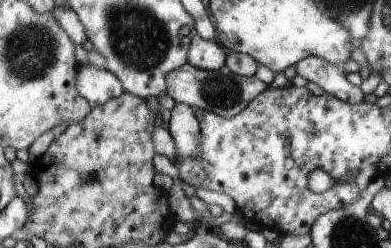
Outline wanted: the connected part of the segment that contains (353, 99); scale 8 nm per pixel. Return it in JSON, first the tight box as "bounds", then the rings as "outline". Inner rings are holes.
{"bounds":[295,57,364,103],"outline":[[[305,57],[300,60],[295,70],[308,82],[315,82],[325,93],[332,94],[343,102],[360,103],[364,94],[359,86],[352,85],[339,67],[327,62],[324,58]]]}

